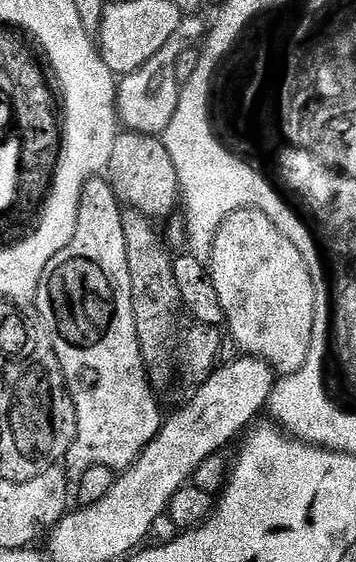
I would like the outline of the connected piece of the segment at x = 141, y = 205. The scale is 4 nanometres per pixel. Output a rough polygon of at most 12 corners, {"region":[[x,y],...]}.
{"region":[[121,133],[106,178],[127,209],[168,218],[181,201],[163,137]]}

